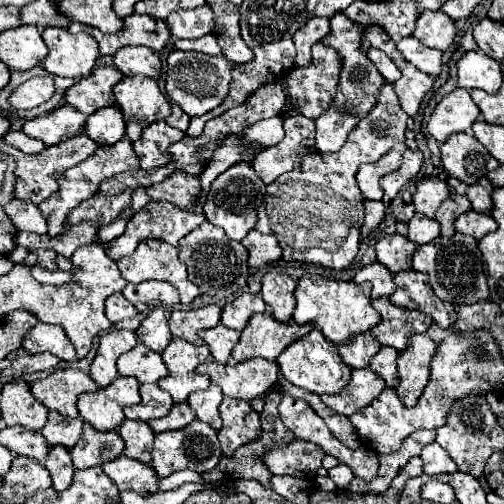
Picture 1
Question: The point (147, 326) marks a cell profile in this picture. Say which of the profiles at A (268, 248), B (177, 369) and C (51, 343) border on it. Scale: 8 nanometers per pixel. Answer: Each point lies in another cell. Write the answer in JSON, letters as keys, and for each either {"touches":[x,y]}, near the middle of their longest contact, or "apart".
{"A":"apart","B":{"touches":[167,345]},"C":"apart"}

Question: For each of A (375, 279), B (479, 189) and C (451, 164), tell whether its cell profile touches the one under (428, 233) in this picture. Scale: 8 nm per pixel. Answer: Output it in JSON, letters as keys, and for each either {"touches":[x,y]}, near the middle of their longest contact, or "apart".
{"A":"apart","B":"apart","C":"apart"}

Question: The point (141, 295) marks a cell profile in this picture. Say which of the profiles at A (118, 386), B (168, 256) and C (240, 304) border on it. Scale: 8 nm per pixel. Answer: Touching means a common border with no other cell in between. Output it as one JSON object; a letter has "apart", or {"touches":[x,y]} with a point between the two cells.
{"A":"apart","B":{"touches":[163,281]},"C":"apart"}

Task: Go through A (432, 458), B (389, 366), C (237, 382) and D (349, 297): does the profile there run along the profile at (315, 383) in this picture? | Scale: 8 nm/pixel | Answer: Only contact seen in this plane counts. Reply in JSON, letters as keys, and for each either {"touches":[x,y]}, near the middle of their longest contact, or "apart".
{"A":"apart","B":"apart","C":{"touches":[278,369]},"D":{"touches":[325,336]}}

